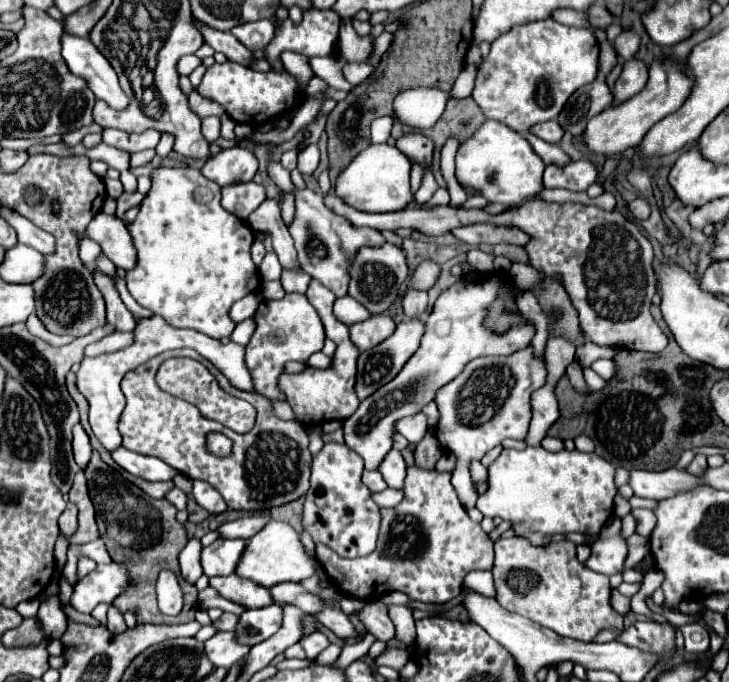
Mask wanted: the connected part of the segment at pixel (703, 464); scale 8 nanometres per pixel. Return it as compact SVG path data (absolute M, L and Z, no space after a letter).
M697 454L695 458L693 458L693 462L685 468L685 472L689 472L689 474L695 474L695 476L703 476L705 472L707 472L707 456L703 456L703 454Z

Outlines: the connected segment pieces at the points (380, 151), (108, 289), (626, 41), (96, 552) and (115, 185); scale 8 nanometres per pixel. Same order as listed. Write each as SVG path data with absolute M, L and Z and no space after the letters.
M371 144L339 174L335 192L353 208L363 212L391 212L405 208L413 196L409 188L411 160L399 148L389 144Z
M95 272L95 280L107 302L107 322L119 332L133 332L135 318L131 316L131 312L125 308L123 300L119 298L119 292L115 290L113 280L101 272Z
M623 30L617 36L617 40L615 40L615 48L617 48L617 54L621 58L631 60L637 54L637 50L639 50L639 36L633 34L633 32L629 32L629 30Z
M95 540L95 542L89 542L89 544L71 544L69 546L69 552L67 552L67 564L63 568L63 574L65 578L75 584L77 582L77 562L79 562L79 556L89 556L91 560L95 560L97 564L109 564L111 558L105 550L105 544L103 540Z
M103 178L107 196L117 199L123 193L123 185L119 179Z

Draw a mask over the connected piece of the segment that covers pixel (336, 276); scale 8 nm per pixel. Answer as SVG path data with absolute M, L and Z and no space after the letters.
M303 190L295 194L295 218L289 224L291 238L295 240L295 250L299 254L301 268L323 286L327 286L335 296L345 296L349 288L349 268L363 246L379 248L385 242L385 236L375 228L355 228L347 218L331 212L325 206L323 196L313 190Z

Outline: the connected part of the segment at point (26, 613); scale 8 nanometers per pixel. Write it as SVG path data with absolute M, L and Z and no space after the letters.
M31 598L31 600L23 600L19 606L17 606L17 612L23 616L23 618L29 618L29 616L35 616L39 610L39 600L37 598Z

